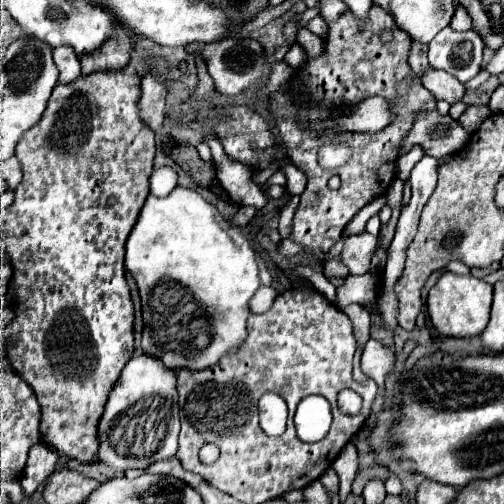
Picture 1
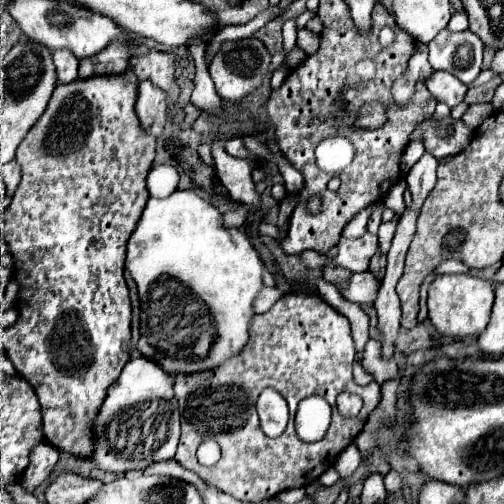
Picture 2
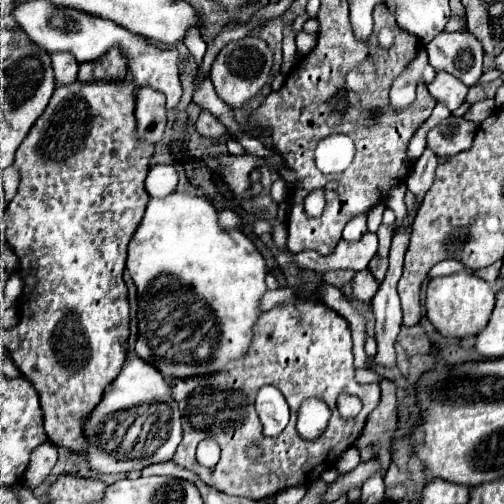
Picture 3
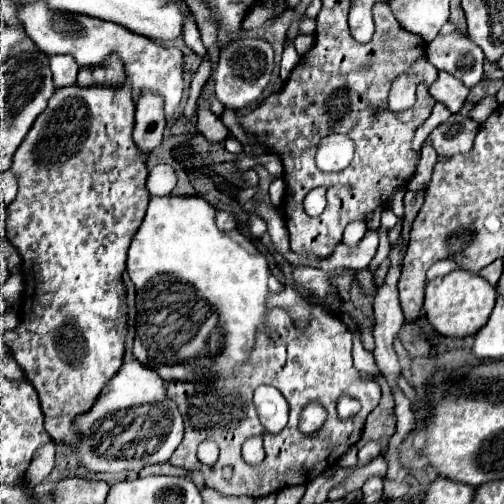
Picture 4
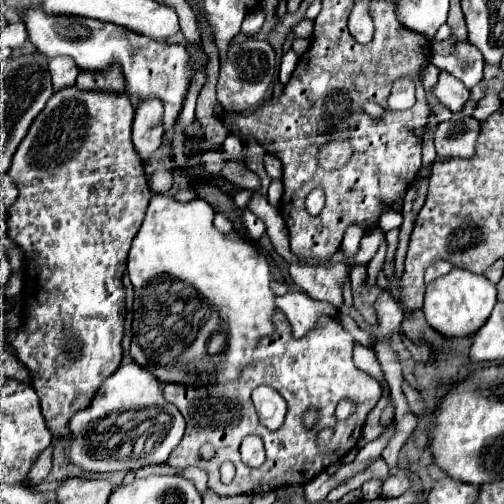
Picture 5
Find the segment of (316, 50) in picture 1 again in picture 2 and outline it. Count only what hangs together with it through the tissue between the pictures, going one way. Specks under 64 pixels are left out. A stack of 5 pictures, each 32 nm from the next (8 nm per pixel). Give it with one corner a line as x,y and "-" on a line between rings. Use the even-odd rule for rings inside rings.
304,28
298,30
298,46
300,46
300,50
312,54
312,52
316,52
318,44
320,44
320,36
318,34
312,34
312,32
304,30

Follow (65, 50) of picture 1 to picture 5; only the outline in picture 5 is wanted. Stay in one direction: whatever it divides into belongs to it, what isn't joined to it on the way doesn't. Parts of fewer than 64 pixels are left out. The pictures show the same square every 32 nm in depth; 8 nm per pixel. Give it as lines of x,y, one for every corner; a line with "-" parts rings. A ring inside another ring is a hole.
58,56
58,58
50,60
50,76
52,76
54,90
62,90
62,88
74,86
78,72
80,70
76,68
74,60
68,58
68,56

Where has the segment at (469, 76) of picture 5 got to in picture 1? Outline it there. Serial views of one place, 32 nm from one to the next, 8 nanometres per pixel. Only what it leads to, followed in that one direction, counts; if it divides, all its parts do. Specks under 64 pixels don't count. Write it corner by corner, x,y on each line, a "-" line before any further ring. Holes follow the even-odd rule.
444,28
428,46
432,68
450,72
460,82
468,82
480,72
484,42
476,32
454,32
452,28

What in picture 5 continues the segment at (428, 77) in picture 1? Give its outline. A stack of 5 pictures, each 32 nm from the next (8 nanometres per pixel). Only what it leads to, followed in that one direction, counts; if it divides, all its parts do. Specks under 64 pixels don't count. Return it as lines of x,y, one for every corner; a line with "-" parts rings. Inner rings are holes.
440,72
438,84
434,86
434,94
452,112
462,112
464,104
470,98
470,90
448,72

